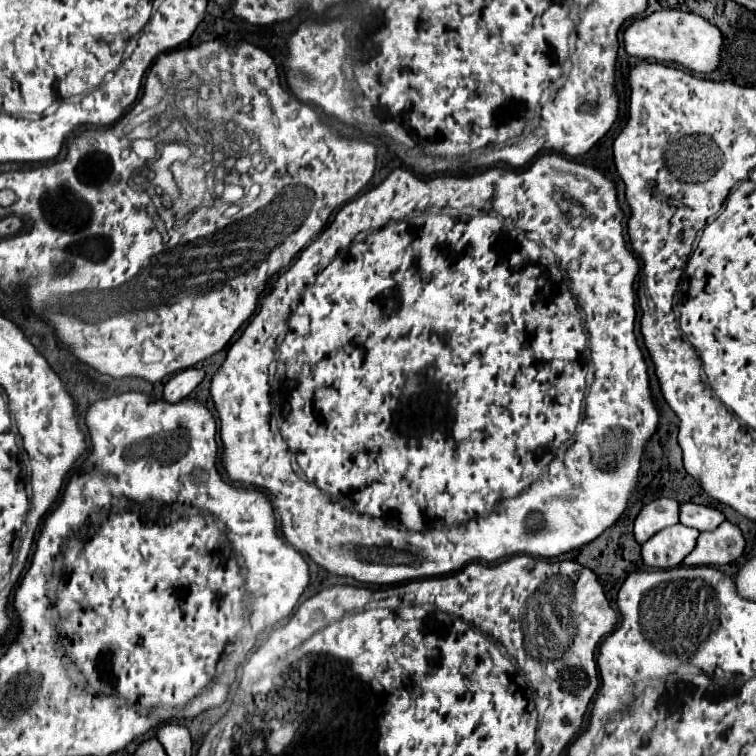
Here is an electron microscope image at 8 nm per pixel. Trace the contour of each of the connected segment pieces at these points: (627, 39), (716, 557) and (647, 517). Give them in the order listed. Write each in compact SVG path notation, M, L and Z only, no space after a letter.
M659 10L643 18L635 18L623 34L627 54L639 60L673 60L693 72L713 72L719 64L721 32L705 18L681 12L681 10Z
M731 522L719 524L711 532L701 532L695 550L683 558L683 566L721 566L737 560L745 548L743 534Z
M657 498L641 508L635 518L633 534L639 544L647 542L659 530L679 522L679 502L673 498Z

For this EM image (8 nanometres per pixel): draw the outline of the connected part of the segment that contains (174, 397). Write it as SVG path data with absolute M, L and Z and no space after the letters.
M195 368L183 370L183 372L175 374L175 376L165 384L163 400L165 400L165 402L171 402L171 404L175 404L175 402L179 402L179 400L185 400L185 398L193 392L193 388L203 380L203 376L205 376L205 372L203 372L203 370L195 370Z

